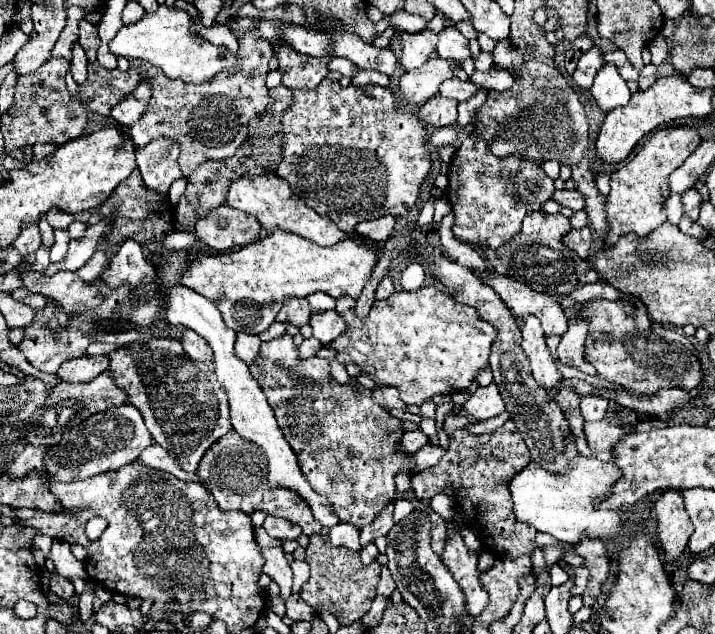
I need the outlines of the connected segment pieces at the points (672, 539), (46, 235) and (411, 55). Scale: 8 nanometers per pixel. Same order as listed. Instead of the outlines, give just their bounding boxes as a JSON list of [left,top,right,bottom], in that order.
[[655,491,693,563],[39,217,53,247],[397,29,435,69]]

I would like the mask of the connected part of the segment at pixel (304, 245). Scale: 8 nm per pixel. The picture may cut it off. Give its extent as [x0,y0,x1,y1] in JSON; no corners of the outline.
[181,229,381,335]

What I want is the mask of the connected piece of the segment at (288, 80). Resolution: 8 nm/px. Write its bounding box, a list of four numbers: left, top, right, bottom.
[273,41,335,89]

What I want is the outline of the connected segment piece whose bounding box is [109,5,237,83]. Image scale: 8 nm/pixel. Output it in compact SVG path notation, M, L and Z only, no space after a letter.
M159 5L155 13L147 13L137 25L121 27L119 33L111 41L111 53L117 57L137 59L151 63L169 79L183 79L187 83L203 83L209 81L219 69L229 69L237 65L237 55L231 53L223 45L211 45L211 43L197 43L195 35L191 35L191 19L185 11L169 9L167 5Z

